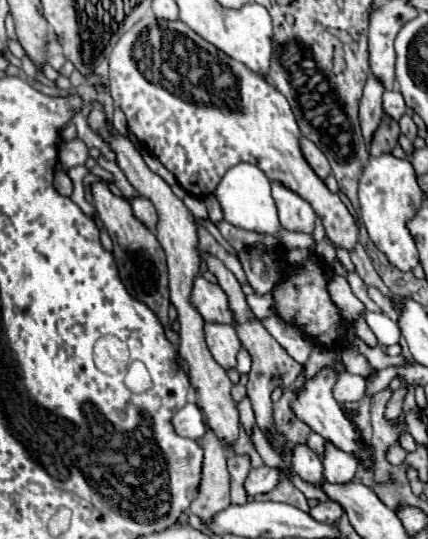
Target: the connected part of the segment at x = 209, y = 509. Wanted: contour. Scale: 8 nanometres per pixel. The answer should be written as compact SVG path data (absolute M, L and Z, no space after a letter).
M213 431L205 433L205 439L199 439L205 451L205 475L201 481L201 495L193 501L191 513L199 519L211 521L219 511L231 505L229 497L229 471L227 471L227 455L223 447L217 443Z

